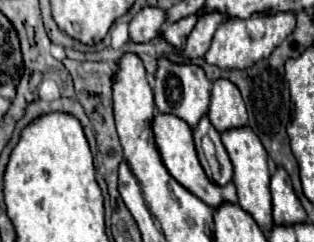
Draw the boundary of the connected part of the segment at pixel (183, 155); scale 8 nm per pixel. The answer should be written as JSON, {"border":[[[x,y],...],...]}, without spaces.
{"border":[[[156,112],[154,120],[152,120],[152,132],[154,132],[154,142],[156,142],[156,148],[160,152],[162,164],[166,166],[170,176],[178,180],[178,184],[188,188],[188,192],[192,192],[194,196],[198,196],[200,200],[204,200],[212,208],[216,208],[222,200],[228,200],[228,202],[238,200],[236,186],[233,182],[222,186],[222,188],[218,188],[216,184],[210,184],[210,180],[206,178],[206,174],[198,162],[194,142],[192,142],[192,130],[184,120],[178,120],[178,116],[170,116],[168,112]]]}

